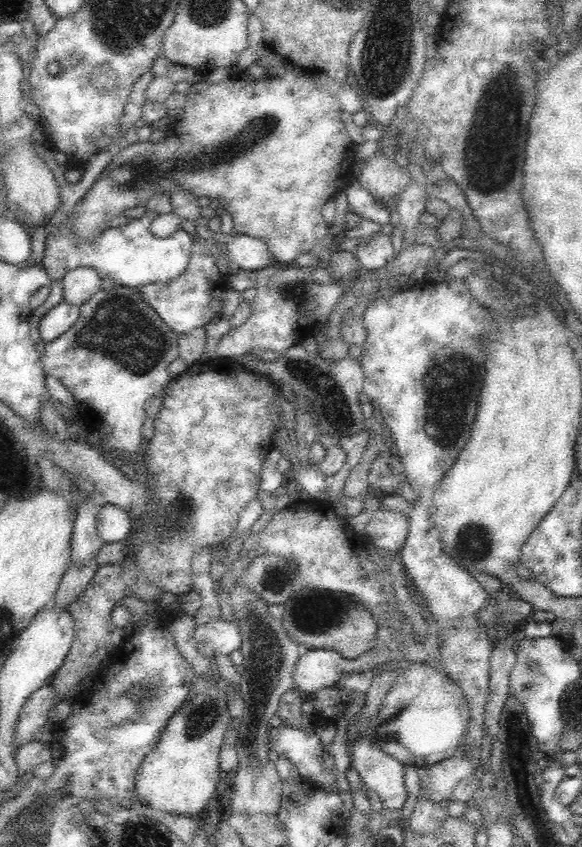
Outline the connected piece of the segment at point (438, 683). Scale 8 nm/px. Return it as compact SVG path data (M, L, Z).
M416 663L402 670L384 698L382 708L371 719L365 736L376 748L401 764L430 767L452 758L468 730L470 709L464 691L429 664Z

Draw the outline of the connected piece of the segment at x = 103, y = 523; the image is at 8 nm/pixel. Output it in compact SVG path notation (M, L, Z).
M106 503L96 515L96 526L100 538L105 543L124 540L132 528L132 516L122 508Z

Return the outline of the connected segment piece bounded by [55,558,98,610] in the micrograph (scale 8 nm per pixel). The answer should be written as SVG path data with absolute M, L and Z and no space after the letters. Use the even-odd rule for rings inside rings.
M95 558L88 562L86 566L68 568L55 594L56 609L67 610L71 607L72 602L78 600L80 594L88 588L89 582L95 575L97 568L98 564Z

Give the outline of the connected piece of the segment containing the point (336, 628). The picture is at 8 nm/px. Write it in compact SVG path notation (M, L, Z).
M300 588L294 590L286 600L282 626L288 636L298 645L303 644L312 651L320 648L338 652L344 659L356 659L371 650L376 645L376 632L379 622L366 605L348 593L340 591L330 592L330 604L326 602L324 590L314 588Z

